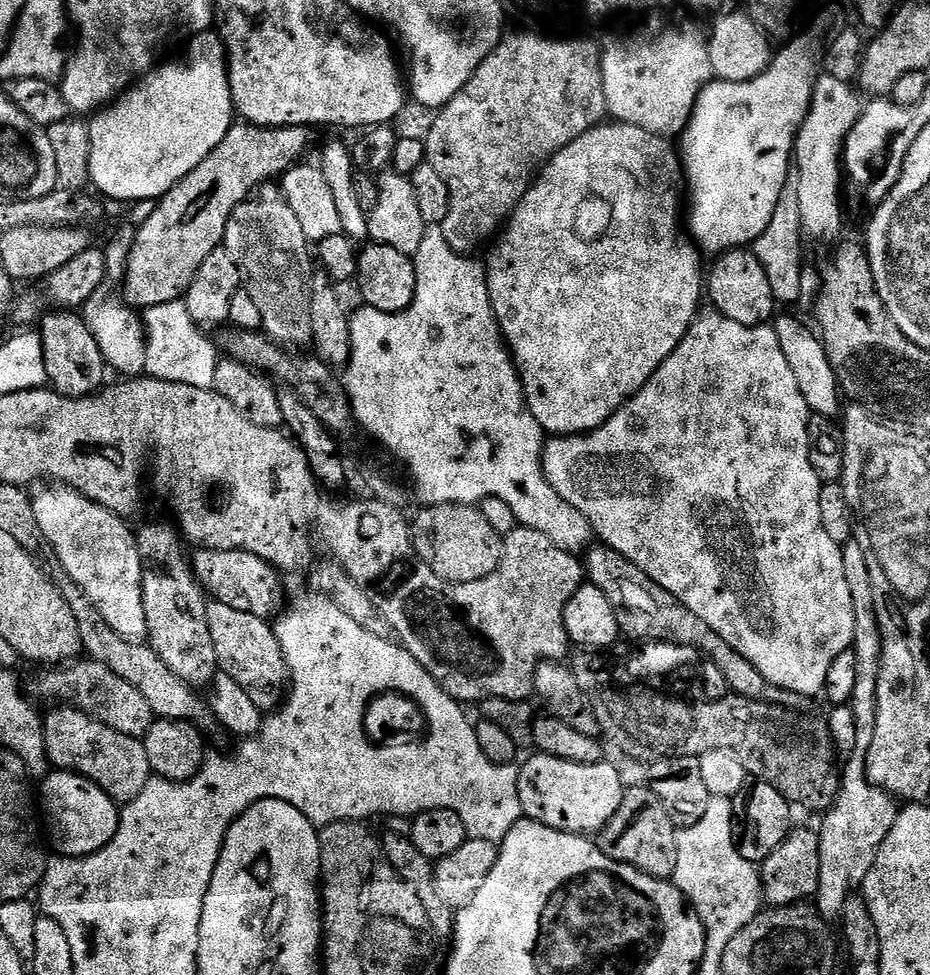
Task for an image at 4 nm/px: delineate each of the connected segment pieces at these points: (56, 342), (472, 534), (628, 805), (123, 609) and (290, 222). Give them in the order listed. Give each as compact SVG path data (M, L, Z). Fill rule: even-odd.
M56 310L53 313L53 316L45 315L38 324L48 384L53 392L70 398L96 395L106 384L106 361L94 334L88 329L83 315L72 310Z
M429 504L421 507L416 517L411 517L412 544L416 554L438 578L451 584L478 582L500 564L504 542L499 534L482 518L479 507L470 504Z
M629 787L622 798L622 806L618 806L618 814L614 814L598 834L598 846L602 854L614 862L634 866L642 870L642 874L650 874L659 880L672 880L678 866L677 831L670 814L666 814L666 806L662 806L651 787Z
M41 488L44 489L32 496L32 505L51 555L60 559L66 574L90 598L110 630L132 644L145 643L148 630L146 606L142 604L144 559L136 545L136 532L124 525L127 524L125 517L114 515L73 488Z
M269 182L260 185L243 200L230 214L230 222L226 226L226 234L222 247L234 258L240 271L243 287L254 298L258 310L262 313L263 331L276 341L277 344L288 350L304 350L311 345L312 327L310 326L310 312L314 286L312 286L312 264L314 268L314 252L310 249L310 241L302 230L302 222L298 222L298 214L290 206L279 187Z

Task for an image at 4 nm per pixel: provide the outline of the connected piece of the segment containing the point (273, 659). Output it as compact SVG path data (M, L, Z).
M215 602L208 605L208 625L214 638L216 663L223 675L234 678L261 713L279 709L286 696L286 665L275 627L254 614L242 614L242 610Z

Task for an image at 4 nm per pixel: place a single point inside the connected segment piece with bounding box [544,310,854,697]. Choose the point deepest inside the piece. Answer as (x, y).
(702, 478)

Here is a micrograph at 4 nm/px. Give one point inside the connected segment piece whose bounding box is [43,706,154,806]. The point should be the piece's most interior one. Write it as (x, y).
(75, 742)

